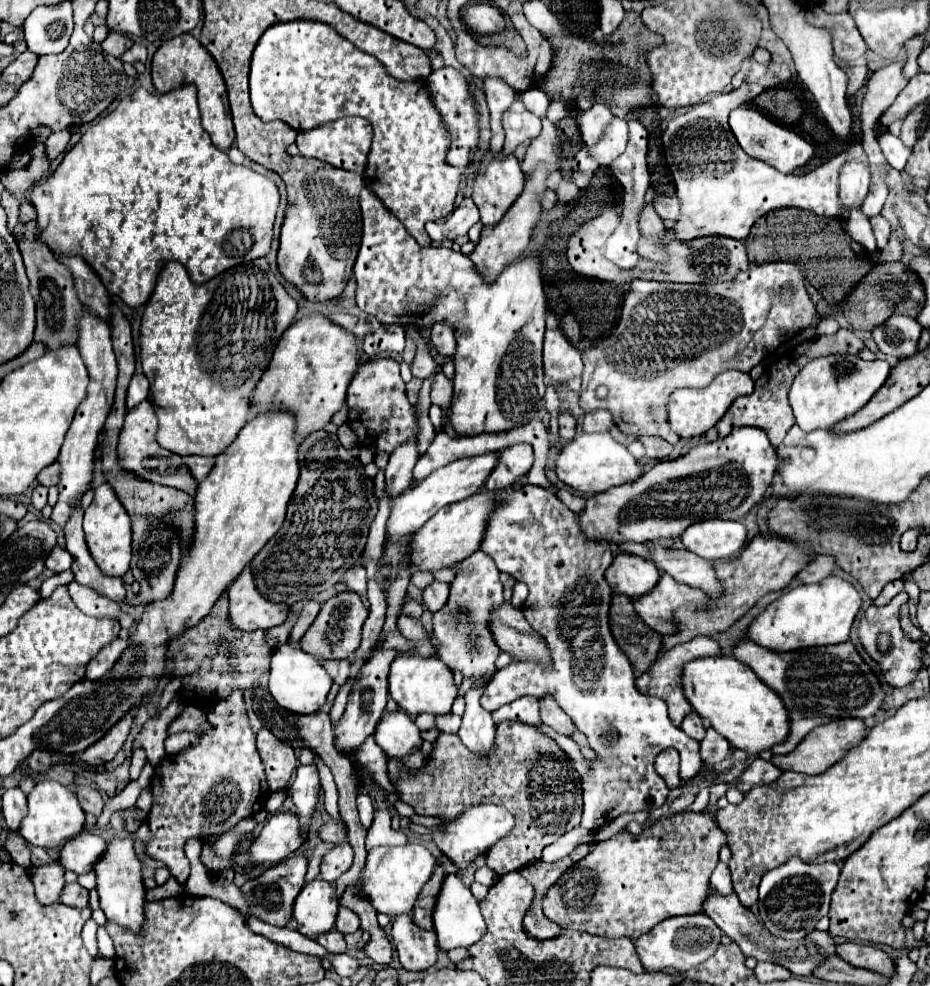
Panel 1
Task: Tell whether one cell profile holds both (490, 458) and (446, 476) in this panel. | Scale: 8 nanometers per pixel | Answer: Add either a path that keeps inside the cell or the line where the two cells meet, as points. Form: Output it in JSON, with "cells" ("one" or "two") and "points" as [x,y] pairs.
{"cells":"one","points":[[483,463],[468,474]]}

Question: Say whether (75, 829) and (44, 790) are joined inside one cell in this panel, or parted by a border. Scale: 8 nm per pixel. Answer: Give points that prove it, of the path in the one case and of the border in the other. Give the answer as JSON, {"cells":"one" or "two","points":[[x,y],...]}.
{"cells":"one","points":[[65,817]]}

